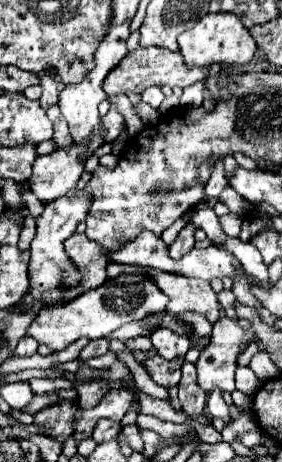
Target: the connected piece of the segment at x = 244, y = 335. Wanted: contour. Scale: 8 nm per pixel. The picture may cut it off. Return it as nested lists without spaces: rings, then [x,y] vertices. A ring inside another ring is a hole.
[[[221,318],[213,326],[211,344],[201,350],[197,366],[197,384],[209,394],[213,388],[235,390],[235,368],[239,348],[253,342],[253,330],[243,330],[229,318]]]

